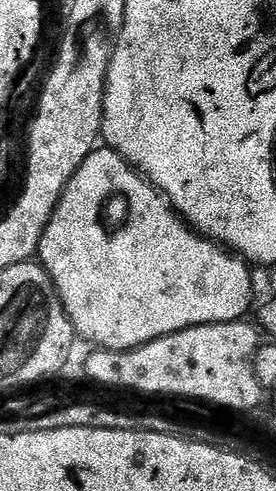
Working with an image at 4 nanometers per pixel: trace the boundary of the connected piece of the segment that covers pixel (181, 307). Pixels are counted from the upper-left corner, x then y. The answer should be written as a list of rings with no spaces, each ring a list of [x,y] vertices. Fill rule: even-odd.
[[[96,148],[86,160],[70,176],[54,212],[44,229],[44,235],[40,241],[38,251],[38,261],[44,270],[51,276],[56,284],[56,291],[60,294],[60,299],[64,305],[64,310],[68,313],[68,319],[72,322],[72,327],[76,329],[77,335],[84,338],[96,348],[106,350],[132,350],[136,346],[141,346],[147,342],[158,340],[162,336],[170,336],[174,332],[182,332],[186,328],[195,326],[205,326],[215,322],[238,322],[245,317],[244,314],[252,306],[252,270],[253,267],[245,262],[238,254],[233,254],[231,250],[223,247],[218,242],[213,242],[210,238],[205,238],[203,234],[192,229],[180,213],[172,207],[165,195],[161,194],[147,178],[138,170],[133,170],[132,165],[116,150],[107,148]],[[119,196],[125,199],[129,204],[128,221],[123,226],[113,229],[111,232],[104,220],[104,206],[109,198]]]

